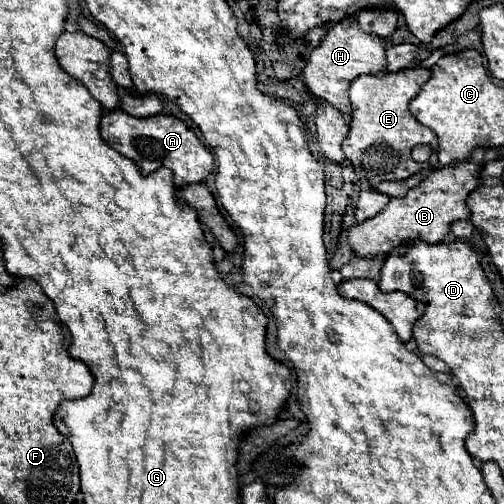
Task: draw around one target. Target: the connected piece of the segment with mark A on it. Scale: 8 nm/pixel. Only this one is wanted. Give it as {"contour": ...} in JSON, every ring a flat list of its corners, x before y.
{"contour":[[121,108,111,110,101,118,101,138,117,152,131,158,141,168,143,174,151,174,161,166,173,170,173,180,179,188,187,184,205,182,205,178,213,172,215,164,213,154,201,144,201,140,183,120,169,114,135,118]]}

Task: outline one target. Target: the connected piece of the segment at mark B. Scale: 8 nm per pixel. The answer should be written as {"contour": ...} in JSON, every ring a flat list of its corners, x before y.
{"contour":[[457,162,439,170,433,170,419,186,411,188,403,198,391,198,389,204,377,216,355,224,349,228,347,240,351,250,369,260,375,256,387,256,397,250,405,250,415,240,425,240,429,244,443,242,451,232,451,224,469,218,469,208,465,204,467,196,477,188,481,166,473,162]]}

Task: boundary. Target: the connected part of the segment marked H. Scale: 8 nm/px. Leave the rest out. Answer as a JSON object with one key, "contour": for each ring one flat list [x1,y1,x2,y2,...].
{"contour":[[343,18,341,22,333,24,327,28,325,38,321,40,321,44,311,52,309,64,303,70,303,84,307,88,309,94,313,94,315,98,321,98,325,102,329,102,331,106,335,106,339,112,343,114,351,114,351,108,347,108,349,104,349,84,359,78,361,74,373,74,373,72,381,72,387,64,385,58,385,48,383,48,385,40,377,38,377,36,369,36,365,34,355,18]]}

